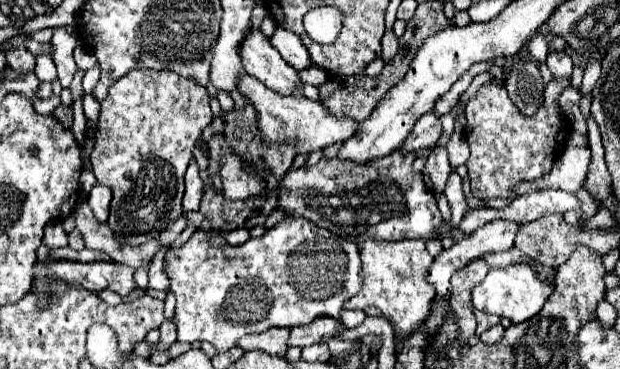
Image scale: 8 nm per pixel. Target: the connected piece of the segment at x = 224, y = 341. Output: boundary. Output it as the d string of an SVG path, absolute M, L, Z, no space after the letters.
M286 216L282 222L278 222L274 228L266 230L264 236L260 238L250 238L246 244L242 246L224 246L224 248L214 248L210 246L208 238L206 238L206 232L202 228L198 228L192 238L180 246L180 248L170 248L168 254L166 254L166 262L168 262L168 276L170 276L170 290L176 294L176 330L178 330L178 340L180 342L210 342L218 352L226 352L230 350L236 340L240 340L242 336L246 334L252 334L252 332L266 332L268 328L292 328L292 326L298 326L298 324L310 324L314 318L322 318L322 316L328 316L328 318L334 318L334 320L340 320L340 314L344 310L344 302L350 300L362 286L362 274L360 274L360 268L362 268L362 262L360 262L360 250L354 242L346 240L346 238L340 238L338 234L326 230L326 228L320 228L316 226L314 222L310 222L308 218L304 216Z

